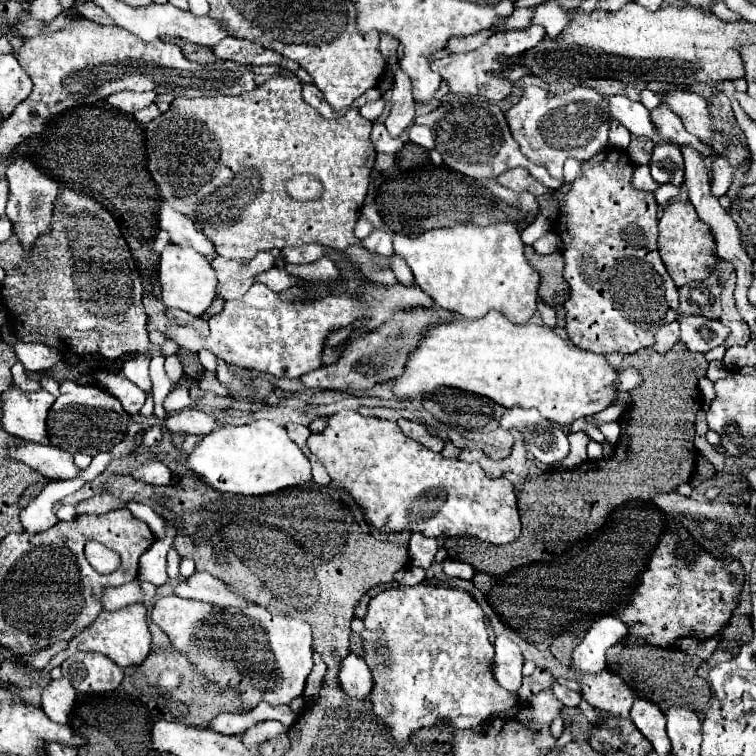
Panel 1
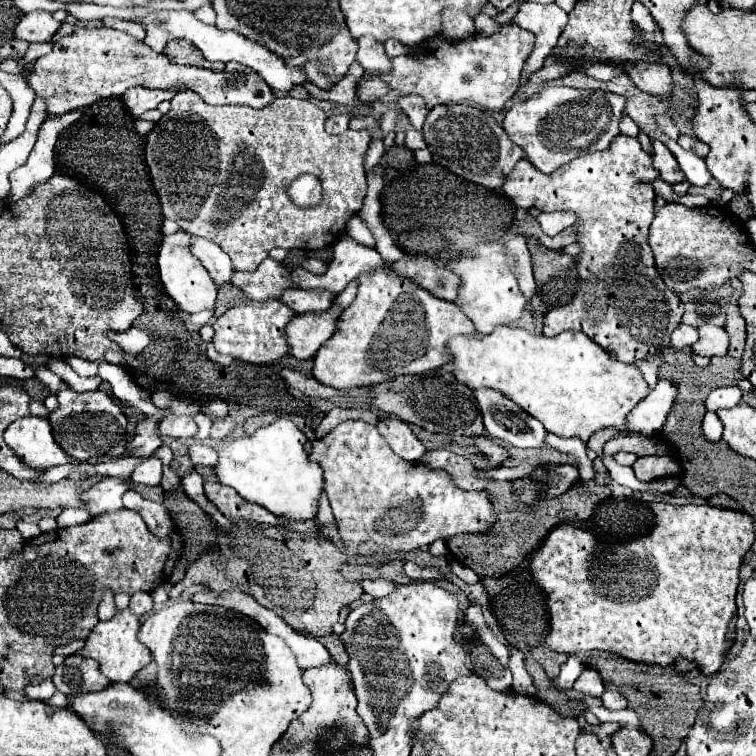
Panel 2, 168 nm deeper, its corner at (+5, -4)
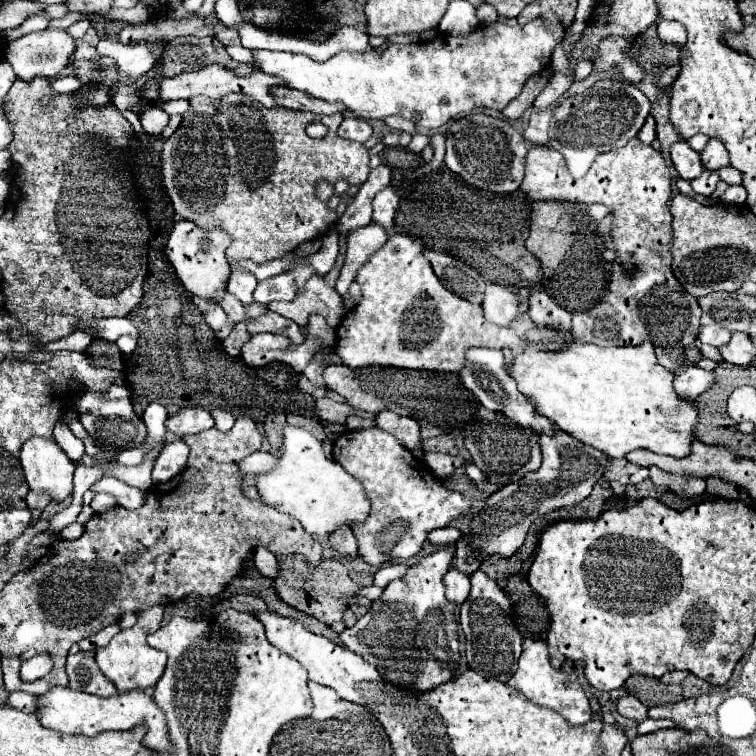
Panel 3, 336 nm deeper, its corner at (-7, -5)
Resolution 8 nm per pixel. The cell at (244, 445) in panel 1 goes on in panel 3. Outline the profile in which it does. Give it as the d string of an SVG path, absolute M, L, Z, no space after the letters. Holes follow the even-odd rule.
M300 427L284 429L284 453L278 457L278 465L272 473L256 477L256 487L266 505L300 521L304 531L312 537L332 535L342 525L352 527L364 523L370 511L370 501L362 483L346 473L340 463L326 459L318 439Z

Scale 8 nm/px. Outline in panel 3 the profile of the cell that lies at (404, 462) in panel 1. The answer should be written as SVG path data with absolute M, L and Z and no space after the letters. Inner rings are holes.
M378 427L342 433L334 443L334 459L364 485L372 503L368 519L352 529L358 539L358 555L370 565L414 557L432 529L446 527L452 519L470 513L468 497L442 487L420 459Z

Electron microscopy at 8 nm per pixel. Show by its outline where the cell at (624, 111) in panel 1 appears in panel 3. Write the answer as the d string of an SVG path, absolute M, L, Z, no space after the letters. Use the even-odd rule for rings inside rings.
M722 167L722 169L718 171L718 175L720 175L720 179L726 181L728 185L742 185L742 175L740 175L740 171L736 171L734 167Z

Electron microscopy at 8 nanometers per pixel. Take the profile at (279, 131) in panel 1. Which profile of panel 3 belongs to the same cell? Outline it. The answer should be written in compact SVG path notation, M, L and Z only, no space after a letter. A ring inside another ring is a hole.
M226 95L222 99L192 97L190 109L184 113L176 133L166 139L162 151L162 179L174 211L198 227L222 227L228 231L232 235L232 245L226 251L228 259L266 263L284 257L304 241L324 237L338 217L314 195L316 183L322 179L330 183L346 179L350 185L362 185L370 173L368 149L362 143L338 137L340 123L342 113L314 115L286 107L268 109L244 95ZM310 123L324 123L328 133L322 139L308 137L306 125Z

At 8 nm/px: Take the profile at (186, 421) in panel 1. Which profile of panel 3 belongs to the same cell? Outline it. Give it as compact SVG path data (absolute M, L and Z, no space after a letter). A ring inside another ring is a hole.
M184 407L176 415L170 415L166 419L166 427L168 427L168 431L184 437L184 435L192 435L192 433L200 433L200 431L212 429L214 427L214 419L202 407Z

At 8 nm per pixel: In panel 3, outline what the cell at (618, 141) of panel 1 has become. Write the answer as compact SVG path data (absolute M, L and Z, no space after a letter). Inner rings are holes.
M652 115L646 119L644 127L640 129L638 139L640 139L642 143L646 143L646 145L650 145L650 143L656 139L656 125L654 125L654 117L652 117Z

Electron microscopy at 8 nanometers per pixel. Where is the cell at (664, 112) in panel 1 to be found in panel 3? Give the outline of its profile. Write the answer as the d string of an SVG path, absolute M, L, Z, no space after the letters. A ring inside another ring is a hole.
M710 139L710 143L706 145L706 149L702 151L702 163L706 169L720 169L720 167L728 167L730 161L728 161L728 151L726 147L716 141L716 139Z

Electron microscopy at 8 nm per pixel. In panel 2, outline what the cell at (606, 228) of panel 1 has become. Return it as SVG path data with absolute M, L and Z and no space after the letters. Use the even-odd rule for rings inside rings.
M622 134L612 140L608 150L574 158L554 174L538 172L526 158L520 160L508 174L502 190L516 208L537 208L542 212L568 210L576 214L576 242L582 246L582 252L576 260L580 290L578 296L572 298L572 302L552 308L544 316L544 336L558 336L564 330L580 330L592 342L602 346L612 358L630 364L658 354L668 346L670 334L680 324L680 318L684 314L684 304L680 302L678 294L672 292L660 278L648 244L648 228L654 218L656 198L648 180L654 178L658 178L658 172L652 168L650 154L640 148L636 138L628 138Z

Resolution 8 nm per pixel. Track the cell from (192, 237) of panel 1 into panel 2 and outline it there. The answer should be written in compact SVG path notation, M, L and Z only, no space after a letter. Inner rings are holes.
M190 236L192 238L192 254L204 264L204 268L208 270L208 274L212 276L212 280L218 286L224 286L230 282L232 276L232 266L230 266L230 258L226 252L222 252L222 248L214 242L210 242L208 238L198 238L198 236Z

